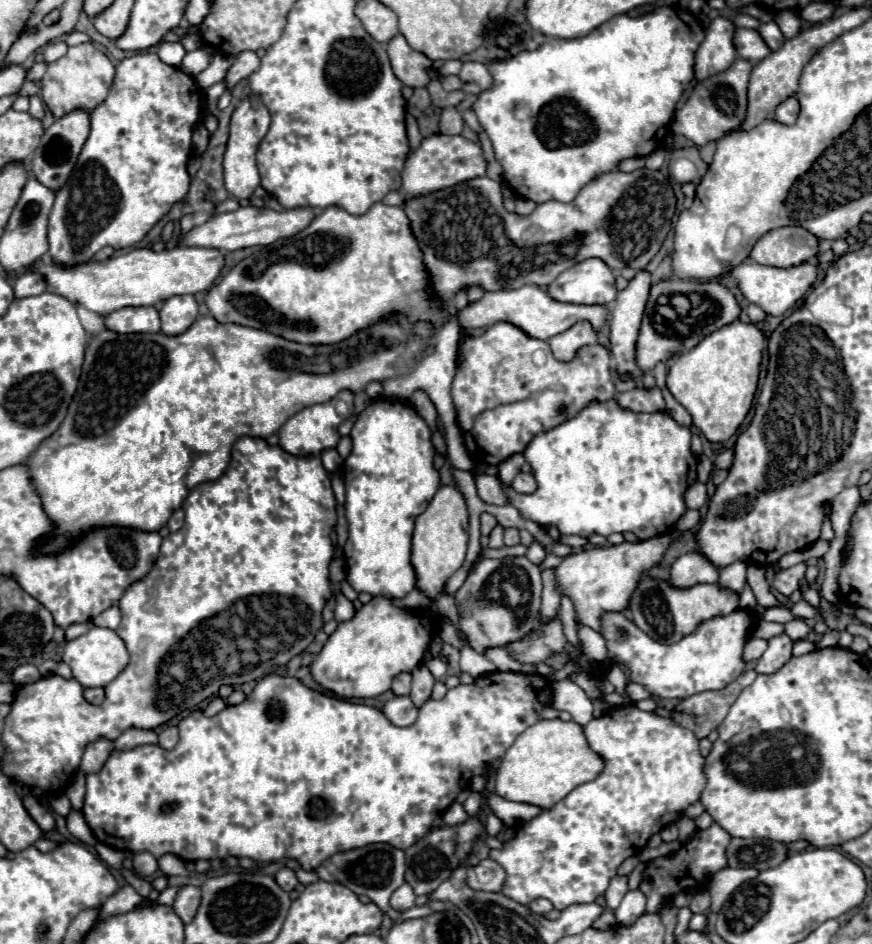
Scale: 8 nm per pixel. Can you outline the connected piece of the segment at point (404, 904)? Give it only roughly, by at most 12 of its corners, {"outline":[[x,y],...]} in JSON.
{"outline":[[402,884],[390,898],[390,906],[406,912],[416,904],[416,894]]}

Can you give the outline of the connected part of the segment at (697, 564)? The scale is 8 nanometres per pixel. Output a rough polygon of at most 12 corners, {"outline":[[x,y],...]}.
{"outline":[[698,552],[672,564],[676,588],[716,584],[718,568]]}

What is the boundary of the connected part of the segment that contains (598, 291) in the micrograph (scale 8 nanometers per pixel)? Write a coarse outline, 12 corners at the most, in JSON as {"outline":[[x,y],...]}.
{"outline":[[598,258],[564,270],[550,286],[554,300],[610,304],[614,272]]}

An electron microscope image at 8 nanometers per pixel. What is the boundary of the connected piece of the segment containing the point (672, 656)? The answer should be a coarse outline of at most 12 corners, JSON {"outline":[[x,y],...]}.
{"outline":[[734,610],[668,646],[606,614],[610,662],[652,696],[720,690],[744,672],[754,616]]}

